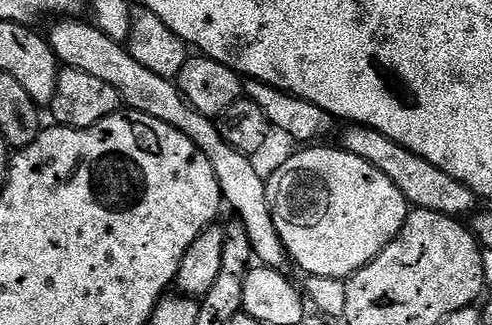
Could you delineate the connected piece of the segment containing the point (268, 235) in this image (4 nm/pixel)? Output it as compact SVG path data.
M59 19L52 25L55 26L52 27L51 33L49 32L49 40L51 49L55 52L55 58L59 60L60 66L85 71L85 75L93 75L97 79L102 79L104 83L109 83L109 87L113 87L113 91L119 93L120 102L128 110L144 113L153 119L161 119L161 123L169 123L169 127L181 131L181 135L193 139L193 143L207 156L209 163L213 163L213 175L217 175L217 183L223 192L224 202L228 206L231 204L231 209L235 212L232 214L241 222L249 235L254 260L260 266L268 269L279 269L283 267L283 264L288 264L287 250L283 248L281 235L277 235L277 227L273 223L273 215L267 198L267 183L264 174L259 174L258 167L251 162L254 160L248 154L229 147L229 143L225 143L225 139L221 139L218 124L212 118L201 115L201 111L197 111L186 101L183 98L183 92L180 91L178 84L174 80L155 75L153 71L149 71L147 67L143 67L141 63L136 61L126 44L109 39L109 35L105 35L93 23L87 22L86 25L83 19Z

